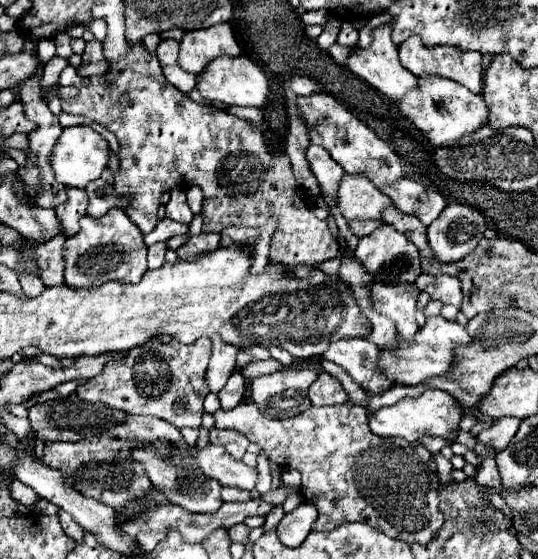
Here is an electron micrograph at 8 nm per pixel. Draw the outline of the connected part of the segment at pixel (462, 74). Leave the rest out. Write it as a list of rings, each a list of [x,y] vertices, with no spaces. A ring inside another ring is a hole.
[[[407,39],[399,47],[399,59],[405,69],[409,69],[415,77],[439,75],[453,79],[465,85],[471,93],[481,93],[481,55],[477,51],[453,51],[453,47],[423,47],[421,39]]]

